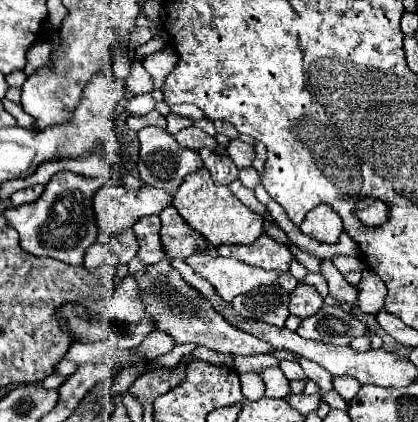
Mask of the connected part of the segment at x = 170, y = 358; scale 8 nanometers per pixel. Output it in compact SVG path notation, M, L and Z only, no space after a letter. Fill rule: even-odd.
M193 343L175 345L169 353L161 355L161 359L157 359L155 363L161 363L161 367L175 367L184 355L189 354L195 348L196 345Z

